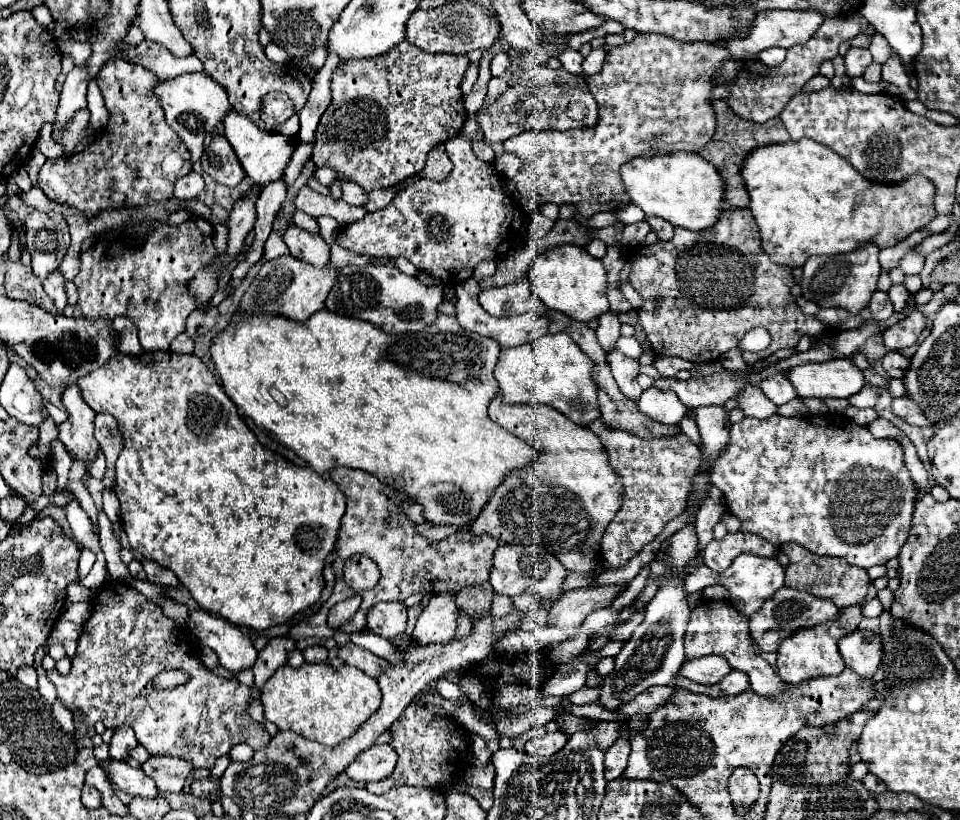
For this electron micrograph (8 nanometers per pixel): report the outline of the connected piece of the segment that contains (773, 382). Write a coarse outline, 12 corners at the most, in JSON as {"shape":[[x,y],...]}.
{"shape":[[784,374],[766,378],[758,386],[776,404],[798,396]]}

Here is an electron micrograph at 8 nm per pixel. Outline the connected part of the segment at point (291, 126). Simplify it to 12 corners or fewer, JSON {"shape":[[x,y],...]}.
{"shape":[[298,114],[280,124],[276,132],[282,134],[298,134],[300,120]]}

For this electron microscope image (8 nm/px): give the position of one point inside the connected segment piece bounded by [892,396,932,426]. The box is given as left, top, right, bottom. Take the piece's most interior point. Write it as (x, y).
(904, 407)

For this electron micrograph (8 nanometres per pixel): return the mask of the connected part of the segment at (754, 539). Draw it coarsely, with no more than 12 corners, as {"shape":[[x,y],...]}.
{"shape":[[744,532],[704,548],[704,564],[722,572],[738,554],[776,558],[778,546]]}

